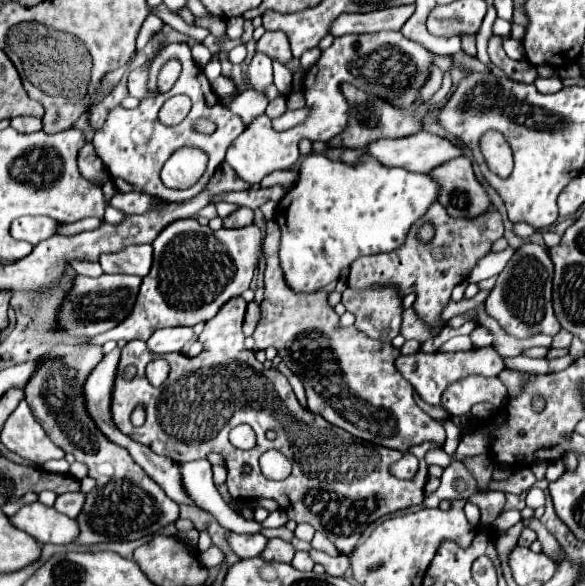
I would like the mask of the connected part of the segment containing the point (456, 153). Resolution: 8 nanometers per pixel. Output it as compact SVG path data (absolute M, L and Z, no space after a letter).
M419 131L415 135L401 137L401 139L379 139L379 141L373 141L367 149L345 149L341 161L355 163L363 153L375 157L379 163L389 165L389 167L403 167L407 171L429 173L435 167L439 167L441 163L447 163L447 159L461 157L463 155L463 147L453 143L453 141L449 141L449 139L445 139L445 137L439 137L439 135L433 135L433 133L427 133L427 131Z

